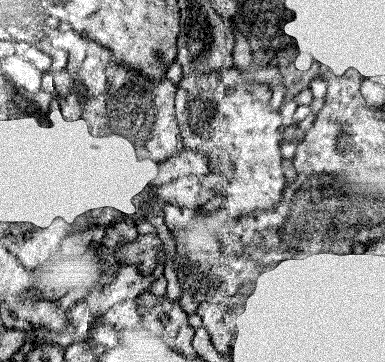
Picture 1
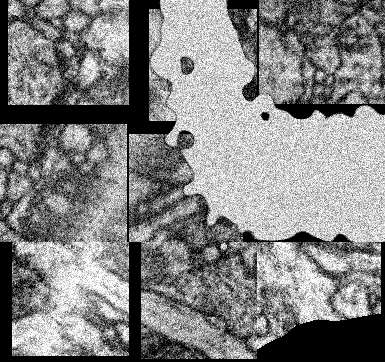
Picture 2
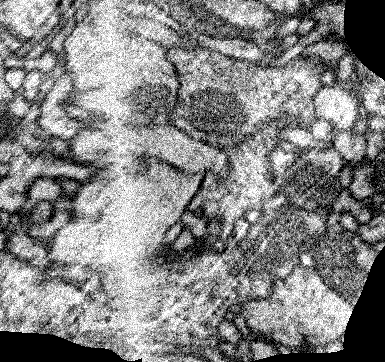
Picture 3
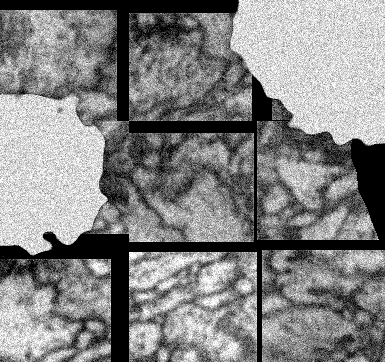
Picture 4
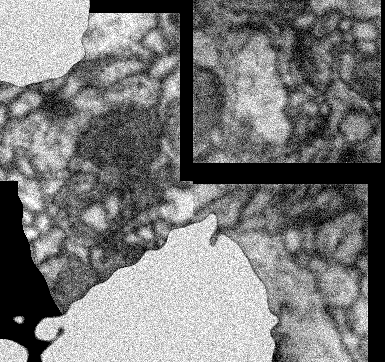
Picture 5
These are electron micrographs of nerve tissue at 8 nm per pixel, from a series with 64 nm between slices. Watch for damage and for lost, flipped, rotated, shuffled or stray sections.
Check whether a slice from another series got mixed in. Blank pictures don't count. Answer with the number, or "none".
none

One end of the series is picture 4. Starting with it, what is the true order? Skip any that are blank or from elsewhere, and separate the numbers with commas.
4, 3, 5, 2, 1

